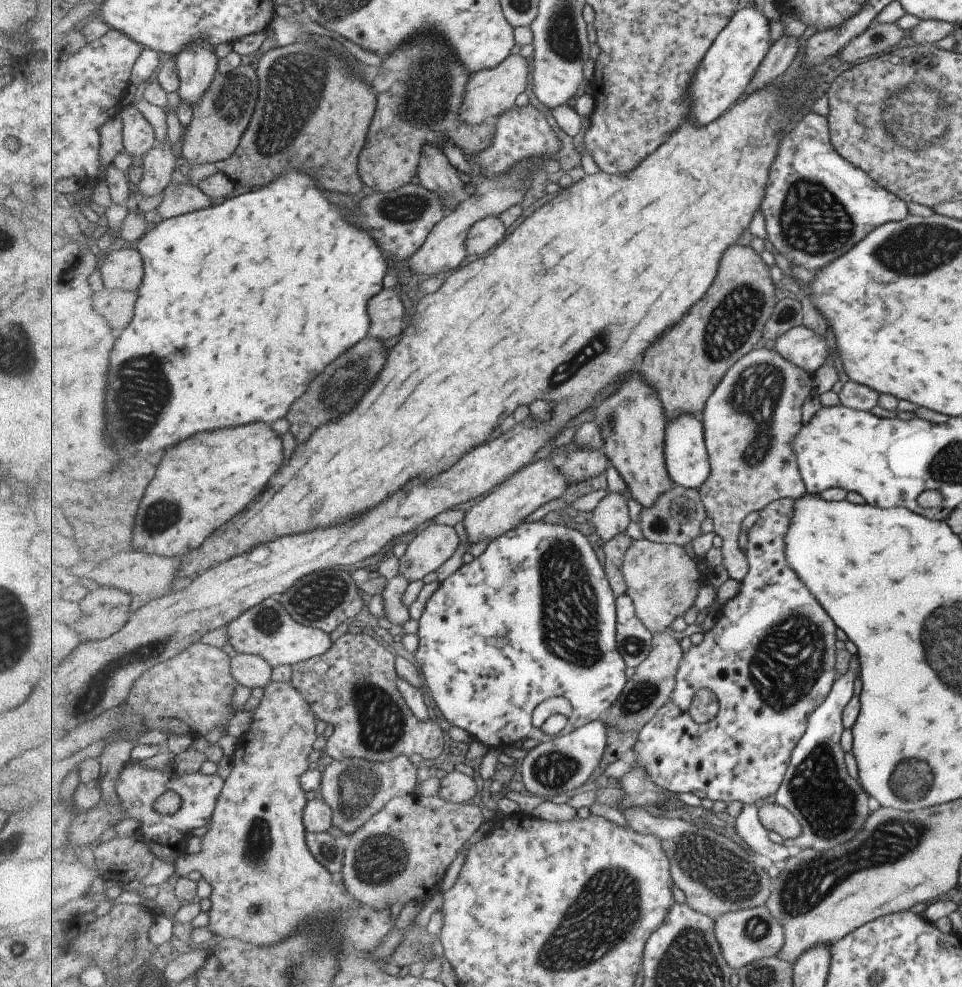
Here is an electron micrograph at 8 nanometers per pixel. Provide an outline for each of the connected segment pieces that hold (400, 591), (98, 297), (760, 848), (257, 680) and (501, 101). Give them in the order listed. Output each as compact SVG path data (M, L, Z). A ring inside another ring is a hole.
M399 574L388 582L386 589L382 592L385 597L386 619L393 624L403 626L406 622L410 622L410 607L405 604L405 594L410 583L408 577Z
M102 289L93 294L95 309L103 314L113 329L122 332L135 315L138 291L125 291L122 289Z
M745 805L740 816L735 818L737 834L748 846L758 854L767 856L774 863L786 862L790 858L788 847L777 843L761 819L761 807Z
M240 653L233 658L233 675L238 685L248 688L269 686L272 683L273 666L258 655Z
M510 55L499 67L476 73L470 79L465 92L465 106L461 108L461 120L468 125L483 125L496 120L501 114L516 107L516 100L526 92L530 82L530 66L526 57Z

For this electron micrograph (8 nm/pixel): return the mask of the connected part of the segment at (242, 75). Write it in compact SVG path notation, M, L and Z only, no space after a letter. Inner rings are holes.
M249 59L229 73L218 73L212 86L195 104L192 122L183 138L181 155L190 164L206 164L228 160L241 147L246 131L253 122L261 98L259 72Z

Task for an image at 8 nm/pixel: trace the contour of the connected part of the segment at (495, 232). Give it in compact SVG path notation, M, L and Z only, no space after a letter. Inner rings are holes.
M486 217L478 221L471 226L467 238L467 251L478 256L490 252L496 244L500 244L504 238L507 238L508 230L500 217Z

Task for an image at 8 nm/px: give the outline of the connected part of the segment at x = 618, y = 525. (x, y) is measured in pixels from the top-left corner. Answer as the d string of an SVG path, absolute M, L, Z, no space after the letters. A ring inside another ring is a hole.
M612 492L600 502L593 516L597 532L605 542L624 534L633 520L628 499L624 495Z

